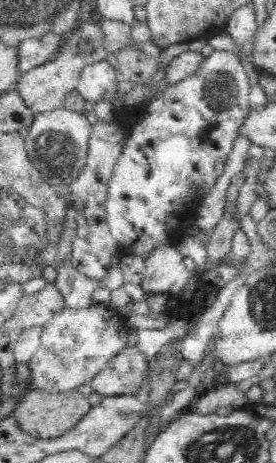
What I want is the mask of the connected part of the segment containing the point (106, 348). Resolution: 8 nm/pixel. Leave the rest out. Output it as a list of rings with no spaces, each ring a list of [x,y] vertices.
[[[61,300],[62,305],[53,311],[48,319],[44,321],[42,325],[38,326],[40,332],[40,341],[35,351],[35,354],[30,356],[30,359],[26,362],[29,367],[29,378],[31,378],[30,384],[32,388],[41,391],[47,391],[51,394],[61,394],[71,392],[72,390],[79,389],[81,384],[88,384],[90,380],[95,376],[100,368],[103,368],[103,365],[112,357],[115,356],[115,353],[123,348],[127,344],[127,336],[130,329],[130,325],[127,315],[125,315],[124,308],[114,307],[110,303],[109,304],[87,304],[83,308],[72,308],[71,304],[65,304],[64,300]]]

